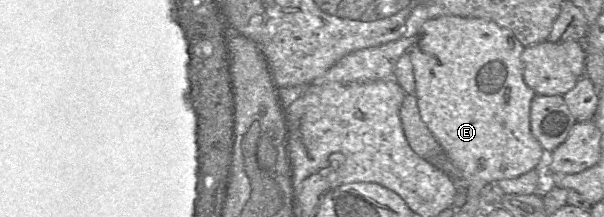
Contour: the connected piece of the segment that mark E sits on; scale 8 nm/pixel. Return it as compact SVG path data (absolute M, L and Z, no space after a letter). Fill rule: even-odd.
M441 16L425 22L413 37L414 43L406 52L410 54L410 61L413 66L413 75L415 78L414 95L417 99L421 119L454 166L463 174L466 180L467 197L480 196L480 191L487 184L496 184L500 180L517 178L530 170L536 169L539 163L544 162L546 152L535 139L530 128L530 105L535 92L525 84L523 79L521 54L524 46L510 30L484 18Z

